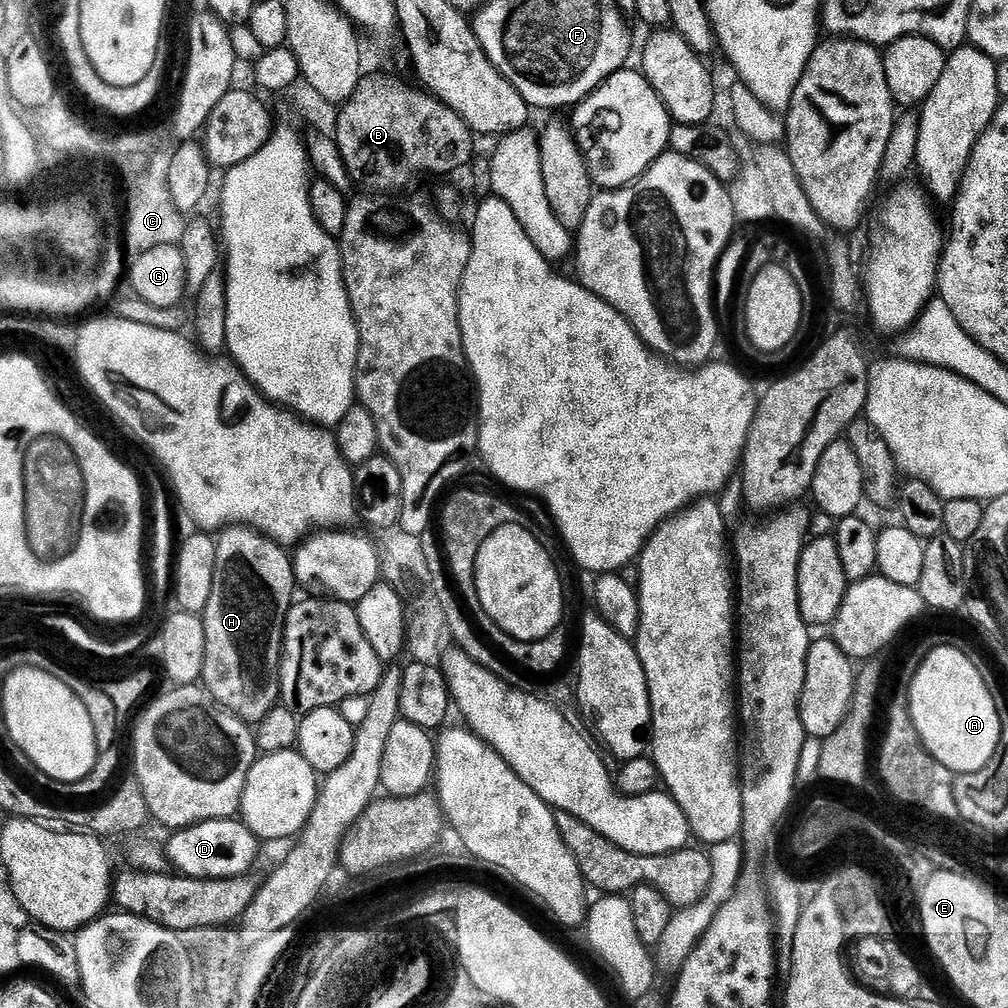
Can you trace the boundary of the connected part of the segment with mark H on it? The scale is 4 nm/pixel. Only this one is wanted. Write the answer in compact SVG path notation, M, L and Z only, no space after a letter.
M229 526L219 533L216 540L214 586L210 594L210 602L206 602L202 613L204 629L206 630L206 658L204 659L202 684L222 708L225 708L228 712L232 712L239 720L246 721L250 726L260 724L262 718L266 718L266 714L270 714L270 710L274 710L280 704L280 659L284 657L284 623L294 603L292 595L298 592L293 557L289 553L287 556L284 552L287 552L285 545L278 544L275 540L271 540L268 536L263 536L256 529L247 526Z

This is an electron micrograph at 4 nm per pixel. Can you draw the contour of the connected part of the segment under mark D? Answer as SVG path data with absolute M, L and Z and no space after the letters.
M240 818L207 820L189 828L175 829L169 836L172 837L166 847L167 863L172 863L179 875L199 880L221 880L251 873L252 863L262 847L261 841Z

